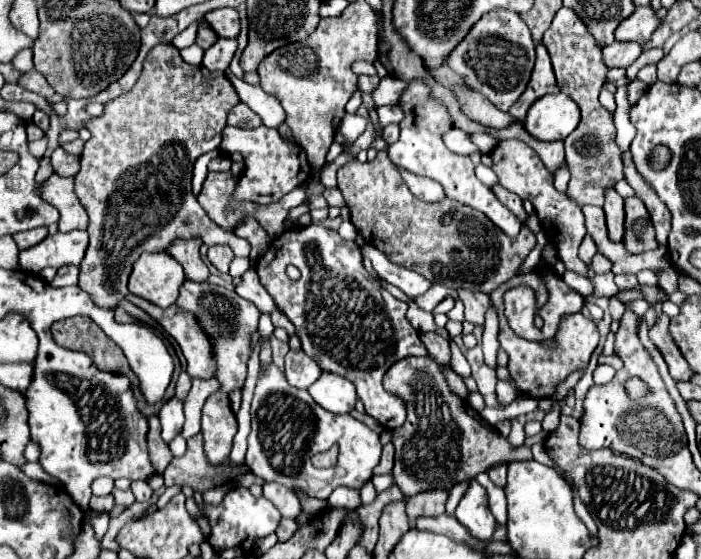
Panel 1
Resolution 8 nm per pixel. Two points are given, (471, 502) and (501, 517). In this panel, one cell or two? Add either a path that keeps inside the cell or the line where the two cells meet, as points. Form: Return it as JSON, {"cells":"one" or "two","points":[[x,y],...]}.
{"cells":"two","points":[[476,477],[476,479],[485,487],[485,490],[487,490],[489,508],[491,514],[493,514],[495,520],[498,523]]}

